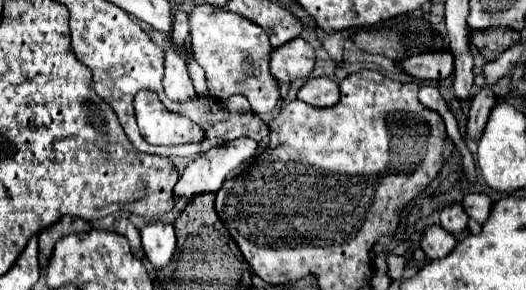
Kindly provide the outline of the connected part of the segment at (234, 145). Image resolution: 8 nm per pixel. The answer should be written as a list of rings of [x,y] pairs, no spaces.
[[[239,137],[223,145],[211,147],[207,153],[197,155],[183,171],[175,185],[175,195],[193,197],[199,193],[217,193],[225,177],[243,161],[259,153],[259,143],[249,137]]]

